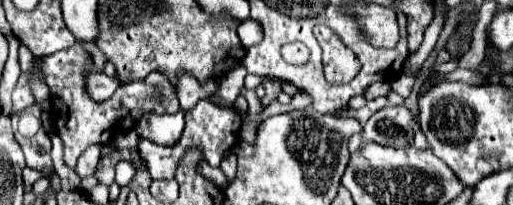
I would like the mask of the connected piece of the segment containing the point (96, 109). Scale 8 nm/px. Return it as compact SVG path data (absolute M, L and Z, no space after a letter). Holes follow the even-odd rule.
M79 43L43 59L43 73L45 73L45 81L51 89L51 103L53 103L51 115L53 115L57 133L65 143L65 163L69 167L75 167L81 153L89 145L99 143L99 139L103 139L105 131L113 133L121 125L125 127L125 123L121 123L123 119L127 119L133 125L145 113L171 113L173 115L179 111L179 99L177 99L175 87L167 79L167 75L163 75L163 71L151 71L151 75L147 75L143 81L125 83L119 87L119 91L115 91L115 95L111 99L107 99L103 103L95 103L87 95L87 89L85 89L85 75L93 69L95 69L95 63L91 61L89 53ZM153 91L161 93L161 101L149 101L153 97Z

